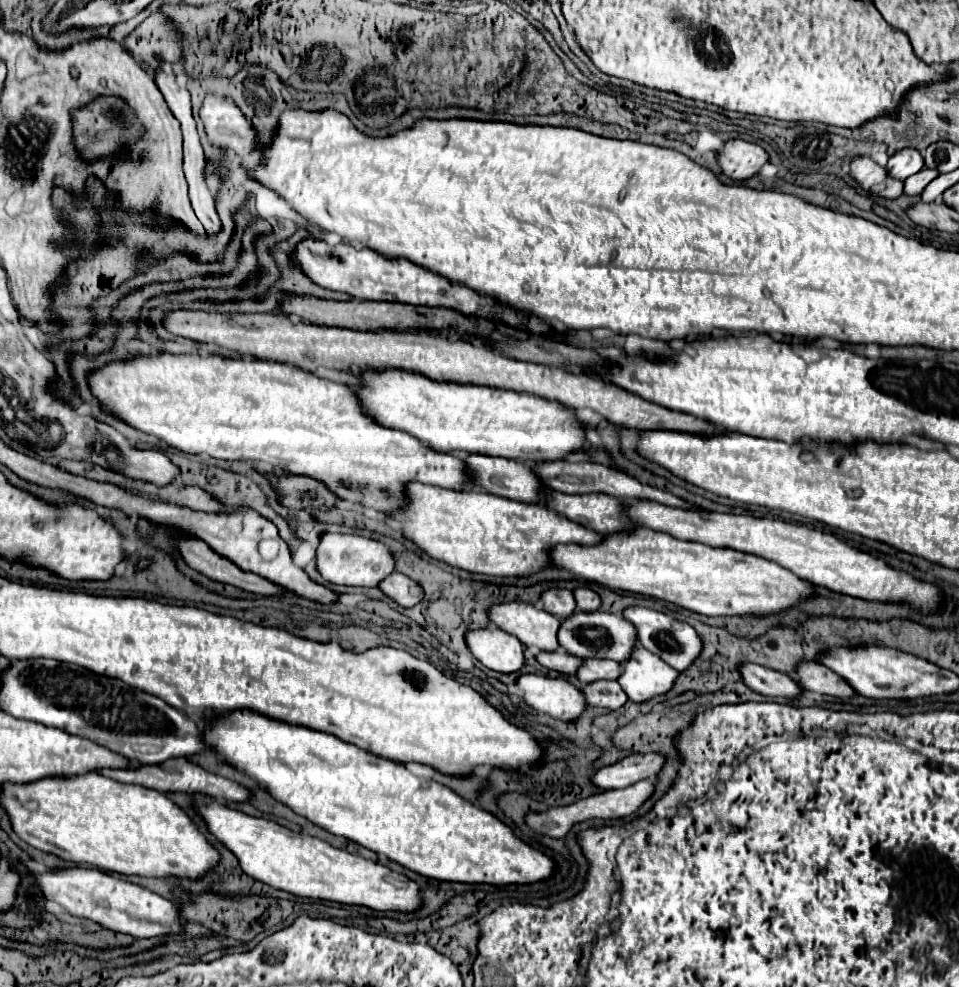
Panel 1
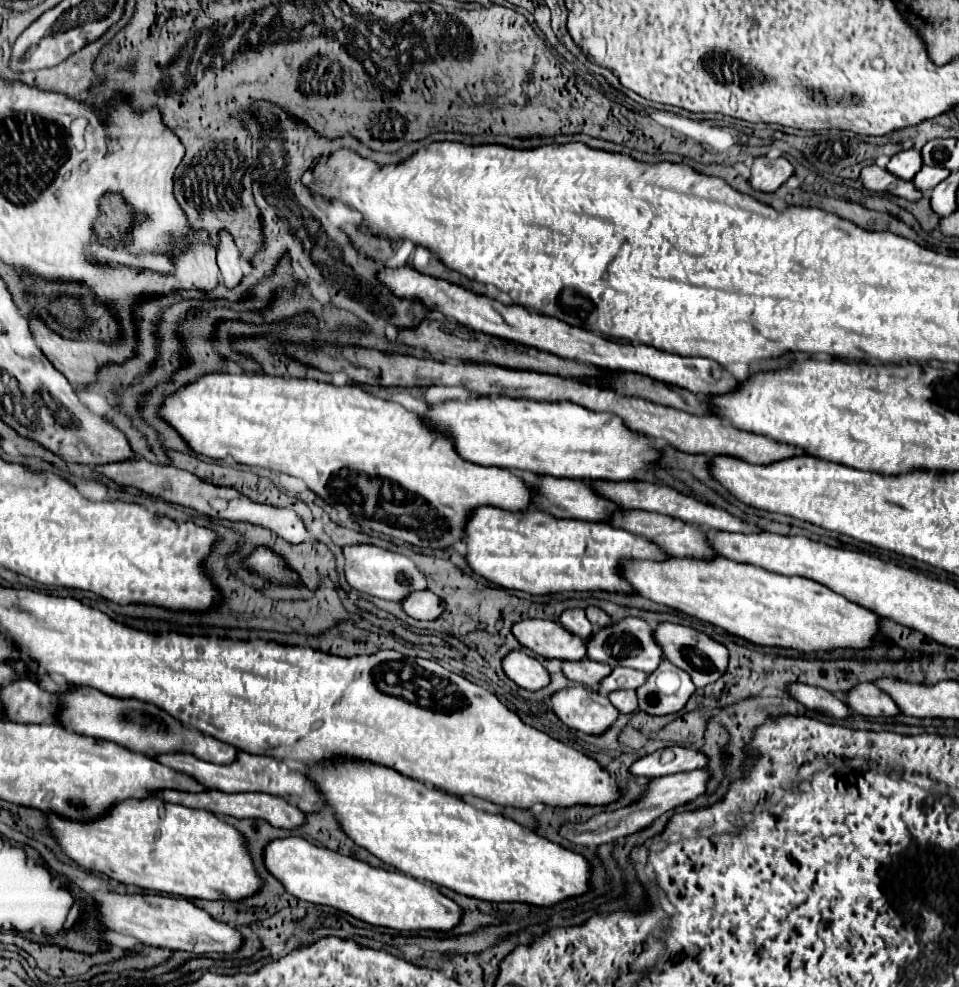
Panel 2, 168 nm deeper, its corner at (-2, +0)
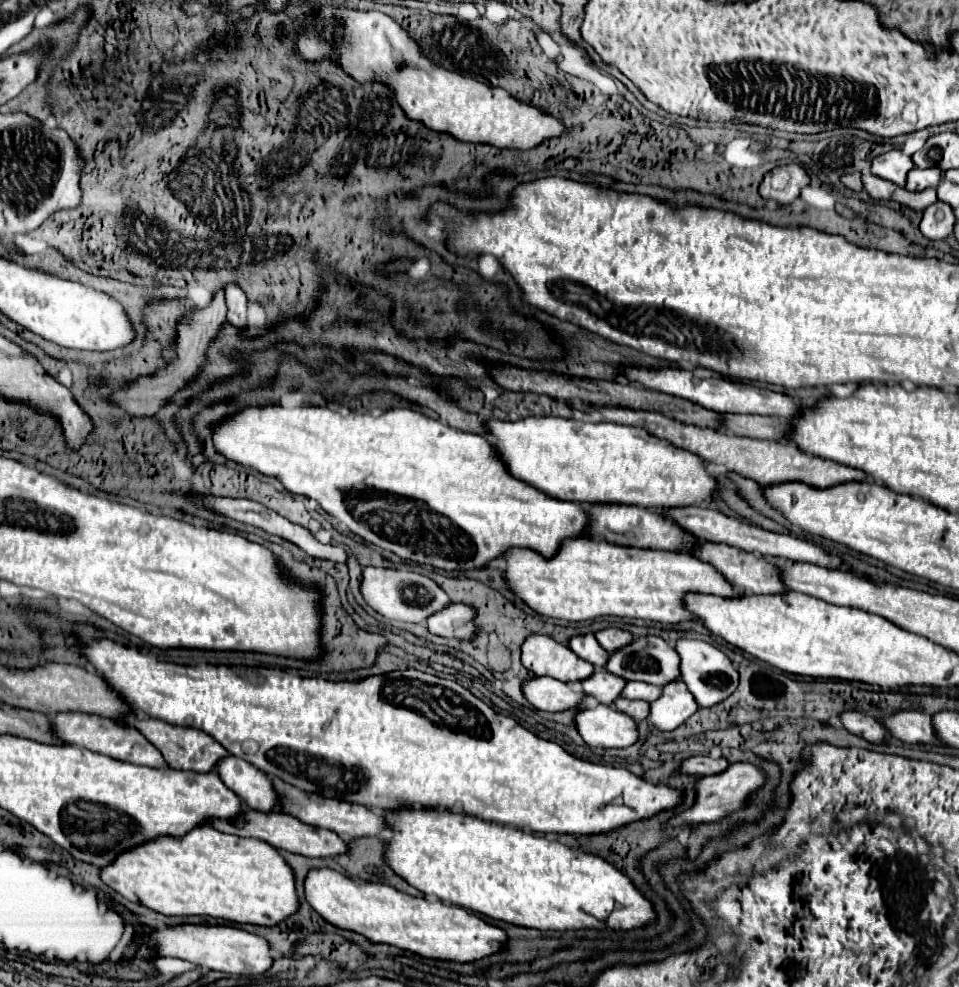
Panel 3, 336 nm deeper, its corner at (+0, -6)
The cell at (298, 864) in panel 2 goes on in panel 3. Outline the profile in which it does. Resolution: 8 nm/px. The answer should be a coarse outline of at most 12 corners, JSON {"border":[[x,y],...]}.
{"border":[[330,868],[306,902],[330,924],[424,958],[498,952],[470,910]]}

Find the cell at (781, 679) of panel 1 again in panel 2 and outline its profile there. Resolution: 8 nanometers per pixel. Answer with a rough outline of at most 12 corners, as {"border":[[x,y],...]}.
{"border":[[792,684],[790,696],[808,710],[846,720],[848,704],[828,690]]}

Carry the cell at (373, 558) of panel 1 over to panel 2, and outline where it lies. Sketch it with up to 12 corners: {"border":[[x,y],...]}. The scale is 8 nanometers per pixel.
{"border":[[344,546],[346,580],[358,592],[400,604],[426,588],[402,554]]}

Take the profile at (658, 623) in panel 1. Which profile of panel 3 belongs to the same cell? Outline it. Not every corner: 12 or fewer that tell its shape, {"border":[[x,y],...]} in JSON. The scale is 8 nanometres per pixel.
{"border":[[680,638],[680,678],[700,706],[738,686],[730,658],[702,640]]}

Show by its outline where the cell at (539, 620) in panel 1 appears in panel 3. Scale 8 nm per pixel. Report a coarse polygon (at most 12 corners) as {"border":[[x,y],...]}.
{"border":[[544,634],[522,644],[536,676],[584,680],[594,666]]}

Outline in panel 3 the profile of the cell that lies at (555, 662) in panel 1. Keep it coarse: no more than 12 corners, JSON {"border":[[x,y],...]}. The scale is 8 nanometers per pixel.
{"border":[[596,670],[580,682],[584,692],[602,704],[618,698],[620,676]]}

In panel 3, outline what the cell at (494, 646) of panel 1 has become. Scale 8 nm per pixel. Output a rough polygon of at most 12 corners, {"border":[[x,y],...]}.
{"border":[[550,676],[522,680],[524,698],[538,710],[582,708],[582,692]]}

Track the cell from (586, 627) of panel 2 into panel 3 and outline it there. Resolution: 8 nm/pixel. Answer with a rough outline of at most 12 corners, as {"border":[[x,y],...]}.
{"border":[[592,634],[572,636],[568,646],[602,668],[608,652]]}

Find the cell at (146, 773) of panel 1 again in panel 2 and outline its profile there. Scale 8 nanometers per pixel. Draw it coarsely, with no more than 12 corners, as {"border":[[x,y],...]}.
{"border":[[160,792],[164,802],[296,830],[306,814],[260,792]]}

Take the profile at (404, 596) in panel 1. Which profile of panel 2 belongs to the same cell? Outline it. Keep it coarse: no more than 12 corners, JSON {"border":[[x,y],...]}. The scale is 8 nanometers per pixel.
{"border":[[430,590],[412,592],[402,602],[408,616],[436,620],[446,610]]}

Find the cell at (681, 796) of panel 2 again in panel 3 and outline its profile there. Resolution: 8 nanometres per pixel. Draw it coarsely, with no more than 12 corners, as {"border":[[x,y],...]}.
{"border":[[748,762],[696,780],[694,804],[668,826],[714,822],[764,782]]}

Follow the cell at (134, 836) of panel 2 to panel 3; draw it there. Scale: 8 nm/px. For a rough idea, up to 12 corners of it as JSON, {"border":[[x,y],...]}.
{"border":[[208,824],[100,880],[166,916],[274,926],[298,910],[268,842]]}

